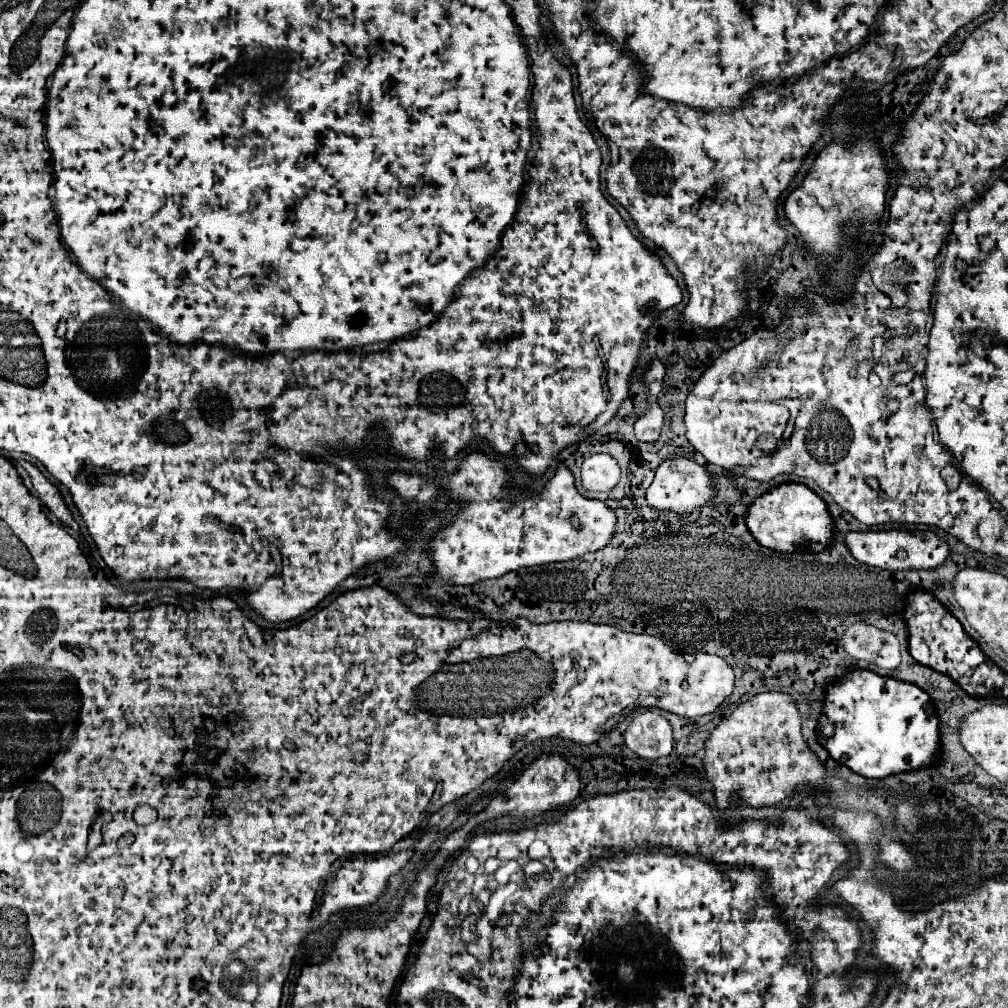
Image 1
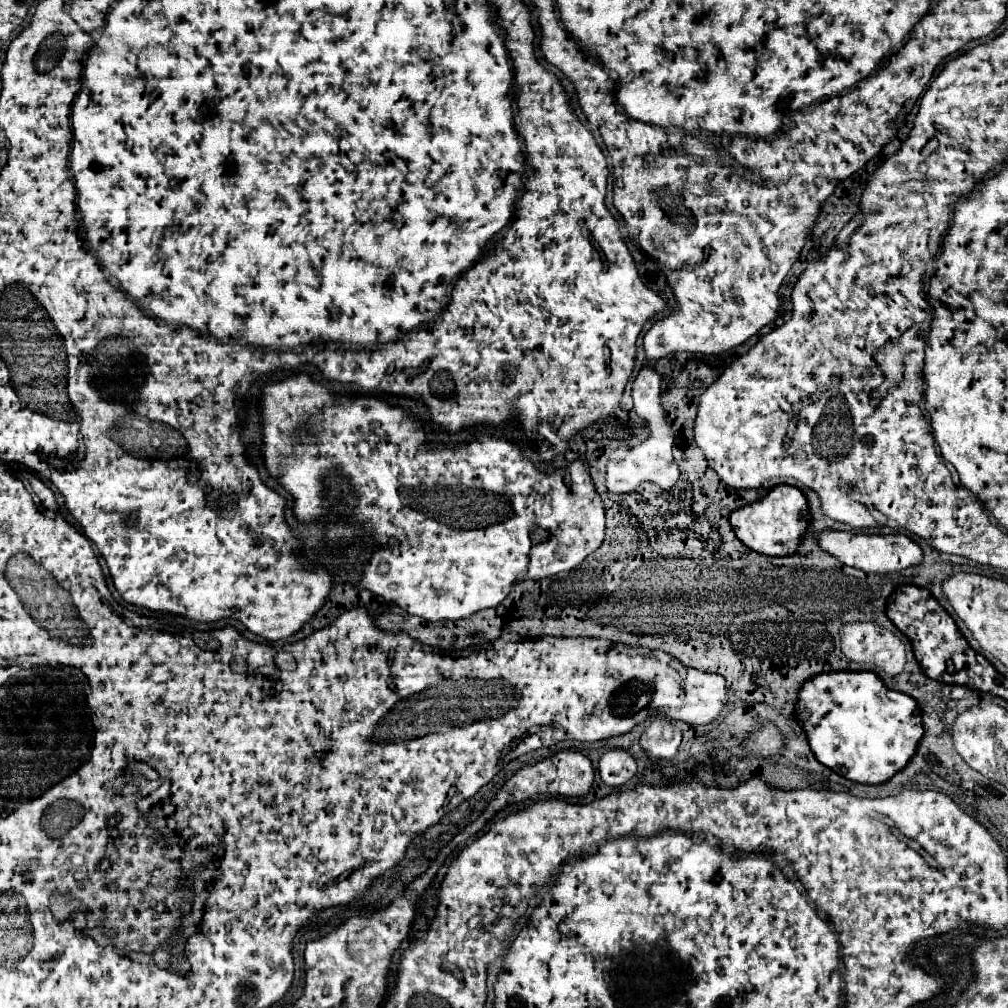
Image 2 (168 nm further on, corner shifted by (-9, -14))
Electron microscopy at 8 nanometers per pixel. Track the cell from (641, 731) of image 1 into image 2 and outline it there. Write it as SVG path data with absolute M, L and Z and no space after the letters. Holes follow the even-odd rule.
M657 718L645 728L639 744L651 758L673 760L681 744L681 730L675 726L675 722Z

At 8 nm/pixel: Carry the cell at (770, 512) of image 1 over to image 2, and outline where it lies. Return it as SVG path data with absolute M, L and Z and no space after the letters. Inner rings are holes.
M775 486L761 500L739 508L731 514L731 526L741 542L745 542L751 550L767 556L787 556L795 554L803 534L807 532L807 520L811 518L807 496L795 486Z

